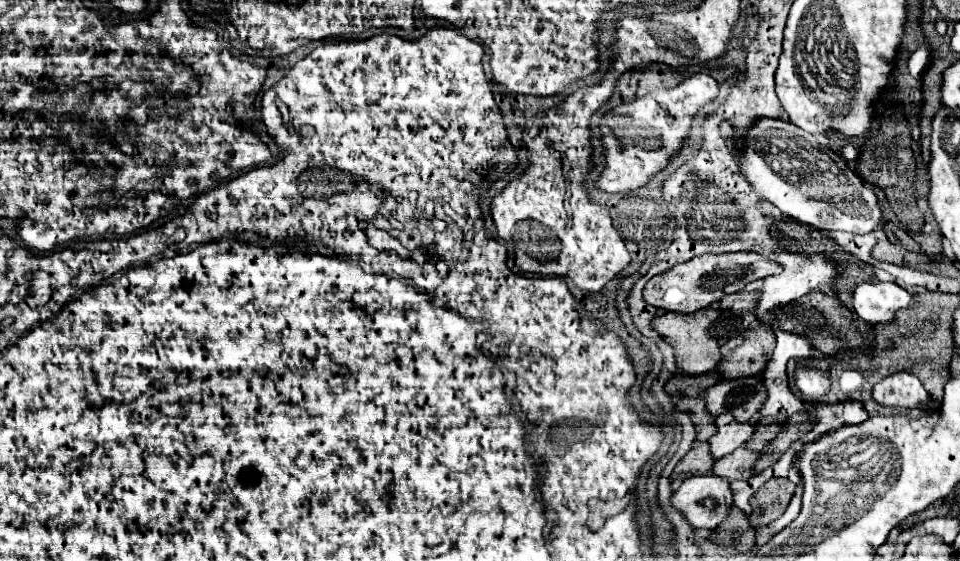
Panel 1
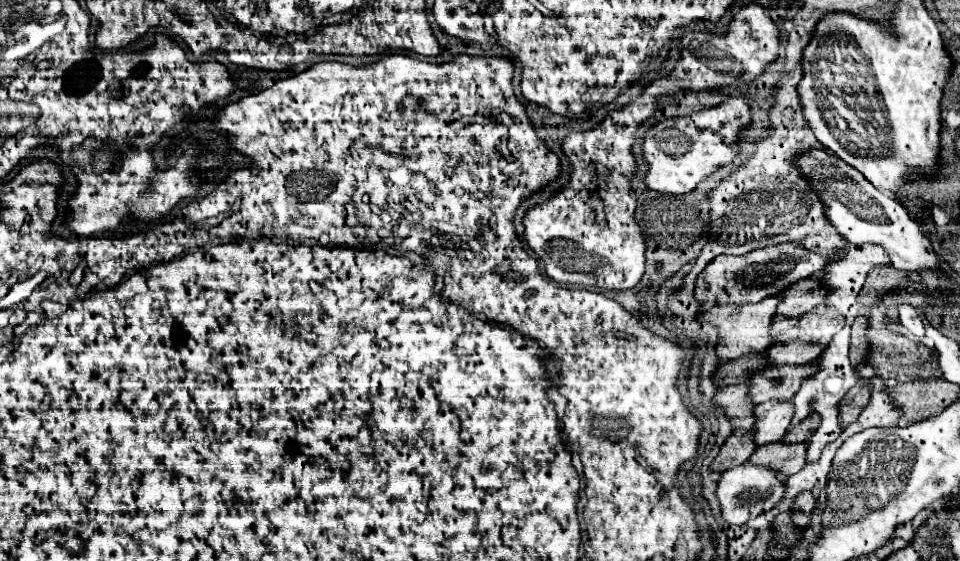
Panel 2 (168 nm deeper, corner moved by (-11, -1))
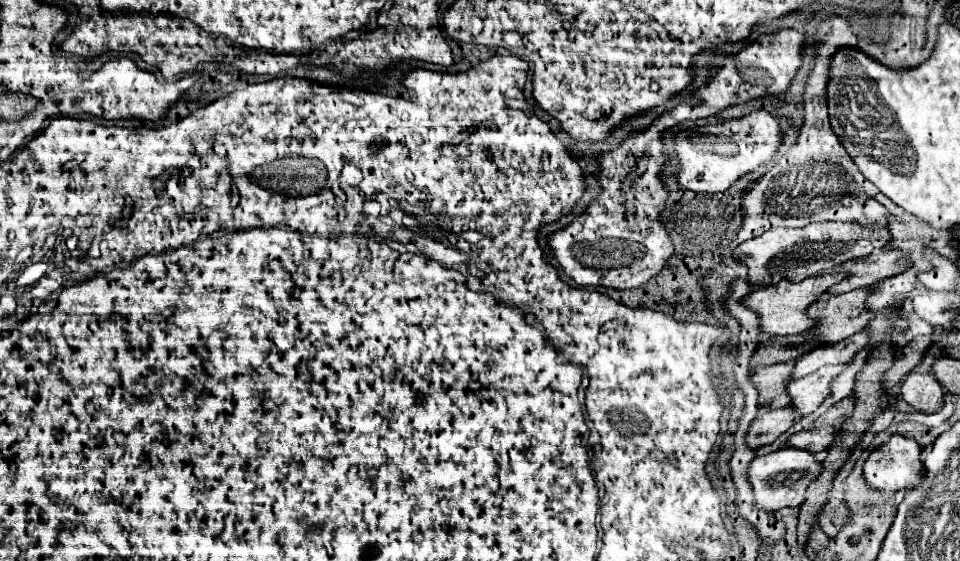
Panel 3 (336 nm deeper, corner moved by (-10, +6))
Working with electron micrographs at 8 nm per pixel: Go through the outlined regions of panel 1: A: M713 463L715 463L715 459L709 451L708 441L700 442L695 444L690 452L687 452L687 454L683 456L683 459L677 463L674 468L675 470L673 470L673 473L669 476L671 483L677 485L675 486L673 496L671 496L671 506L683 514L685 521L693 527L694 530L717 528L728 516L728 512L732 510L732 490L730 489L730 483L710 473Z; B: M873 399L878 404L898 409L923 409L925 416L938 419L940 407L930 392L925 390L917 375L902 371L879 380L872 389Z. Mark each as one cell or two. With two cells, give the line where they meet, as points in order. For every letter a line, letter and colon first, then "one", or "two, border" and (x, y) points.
A: two, border (709, 473), (690, 475), (676, 484)
B: one

